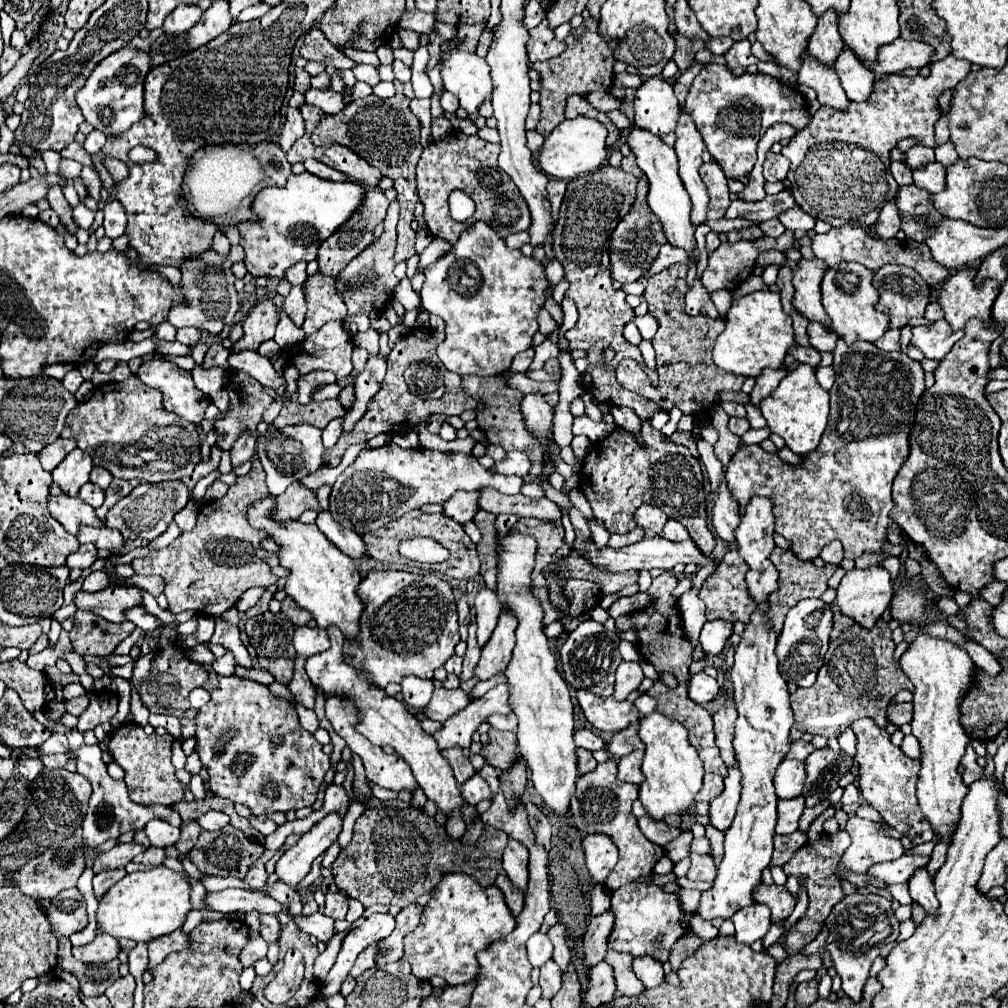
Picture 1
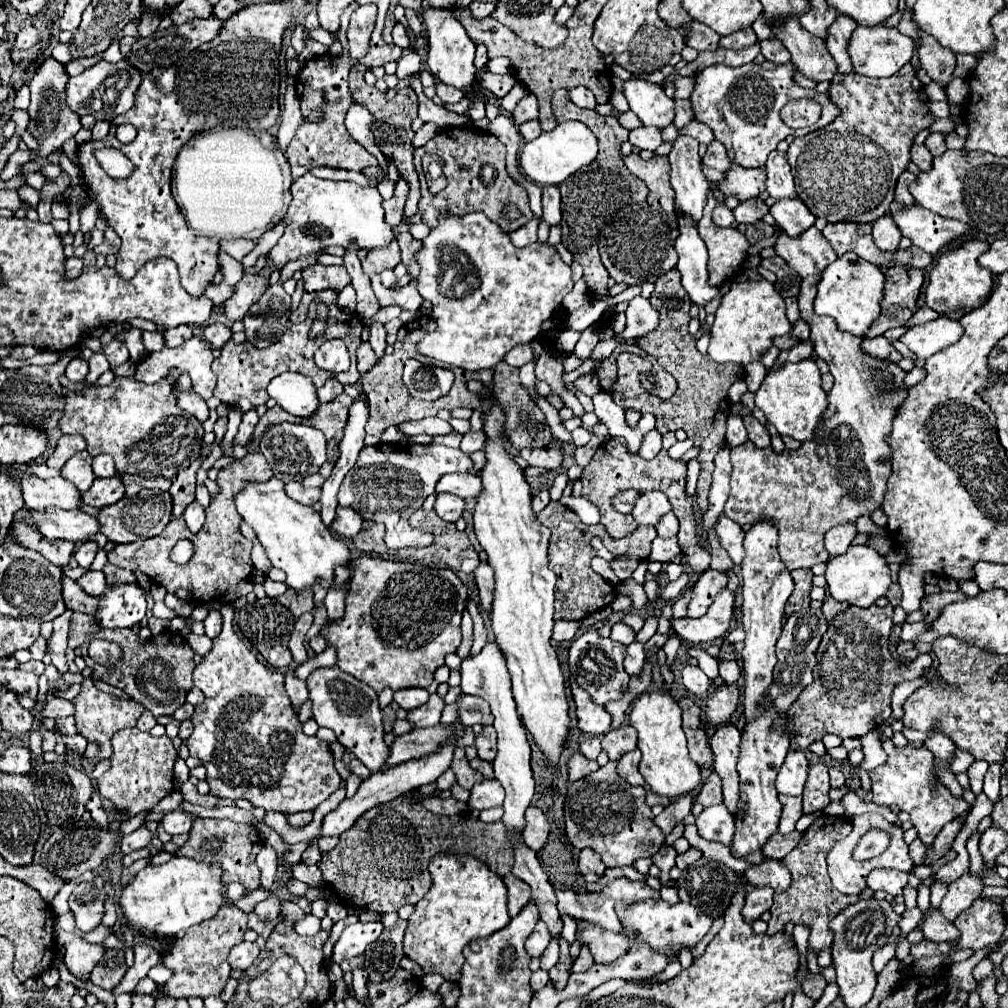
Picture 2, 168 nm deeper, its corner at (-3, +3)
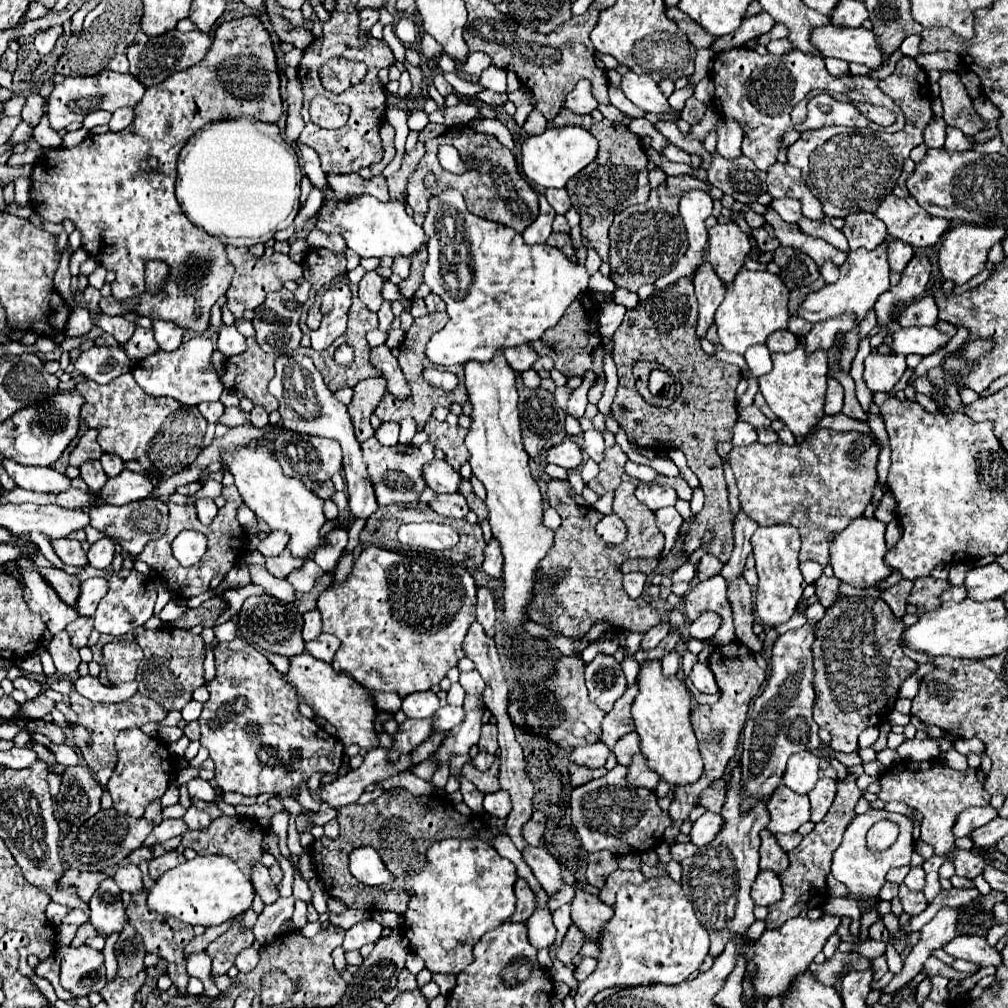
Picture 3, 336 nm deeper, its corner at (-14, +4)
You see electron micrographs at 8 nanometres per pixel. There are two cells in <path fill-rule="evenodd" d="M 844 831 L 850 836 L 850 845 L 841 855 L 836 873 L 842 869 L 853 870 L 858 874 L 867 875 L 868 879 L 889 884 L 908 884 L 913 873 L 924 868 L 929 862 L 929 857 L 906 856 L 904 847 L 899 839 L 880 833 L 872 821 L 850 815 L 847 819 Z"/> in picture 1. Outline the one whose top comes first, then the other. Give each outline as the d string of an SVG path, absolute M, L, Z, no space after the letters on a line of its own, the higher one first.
M850 815L844 831L850 836L850 845L841 855L835 871L838 874L848 869L866 875L873 865L904 856L902 842L880 833L872 821Z
M902 856L897 860L881 862L873 865L866 873L868 879L889 884L908 884L913 873L918 869L924 868L929 862L929 857L921 856Z

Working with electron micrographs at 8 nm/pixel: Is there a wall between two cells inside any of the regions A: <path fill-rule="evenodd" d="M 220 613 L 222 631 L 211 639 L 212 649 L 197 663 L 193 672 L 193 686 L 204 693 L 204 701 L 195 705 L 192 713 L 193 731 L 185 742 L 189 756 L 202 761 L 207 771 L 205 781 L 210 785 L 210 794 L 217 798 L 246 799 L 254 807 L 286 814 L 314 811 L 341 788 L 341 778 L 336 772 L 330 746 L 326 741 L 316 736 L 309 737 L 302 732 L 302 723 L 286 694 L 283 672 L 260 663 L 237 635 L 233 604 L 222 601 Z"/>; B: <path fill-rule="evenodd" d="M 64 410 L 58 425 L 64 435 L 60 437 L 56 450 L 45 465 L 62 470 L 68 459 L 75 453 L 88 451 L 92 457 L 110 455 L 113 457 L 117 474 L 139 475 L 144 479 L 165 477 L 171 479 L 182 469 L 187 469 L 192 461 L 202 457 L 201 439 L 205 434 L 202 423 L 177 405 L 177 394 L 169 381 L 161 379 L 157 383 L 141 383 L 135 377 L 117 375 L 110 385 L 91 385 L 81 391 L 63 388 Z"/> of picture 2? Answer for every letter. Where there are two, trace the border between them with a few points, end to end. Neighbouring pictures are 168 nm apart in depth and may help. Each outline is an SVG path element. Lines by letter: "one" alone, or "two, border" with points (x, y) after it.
A: one
B: two, border (64, 434), (79, 434), (85, 440), (86, 449)

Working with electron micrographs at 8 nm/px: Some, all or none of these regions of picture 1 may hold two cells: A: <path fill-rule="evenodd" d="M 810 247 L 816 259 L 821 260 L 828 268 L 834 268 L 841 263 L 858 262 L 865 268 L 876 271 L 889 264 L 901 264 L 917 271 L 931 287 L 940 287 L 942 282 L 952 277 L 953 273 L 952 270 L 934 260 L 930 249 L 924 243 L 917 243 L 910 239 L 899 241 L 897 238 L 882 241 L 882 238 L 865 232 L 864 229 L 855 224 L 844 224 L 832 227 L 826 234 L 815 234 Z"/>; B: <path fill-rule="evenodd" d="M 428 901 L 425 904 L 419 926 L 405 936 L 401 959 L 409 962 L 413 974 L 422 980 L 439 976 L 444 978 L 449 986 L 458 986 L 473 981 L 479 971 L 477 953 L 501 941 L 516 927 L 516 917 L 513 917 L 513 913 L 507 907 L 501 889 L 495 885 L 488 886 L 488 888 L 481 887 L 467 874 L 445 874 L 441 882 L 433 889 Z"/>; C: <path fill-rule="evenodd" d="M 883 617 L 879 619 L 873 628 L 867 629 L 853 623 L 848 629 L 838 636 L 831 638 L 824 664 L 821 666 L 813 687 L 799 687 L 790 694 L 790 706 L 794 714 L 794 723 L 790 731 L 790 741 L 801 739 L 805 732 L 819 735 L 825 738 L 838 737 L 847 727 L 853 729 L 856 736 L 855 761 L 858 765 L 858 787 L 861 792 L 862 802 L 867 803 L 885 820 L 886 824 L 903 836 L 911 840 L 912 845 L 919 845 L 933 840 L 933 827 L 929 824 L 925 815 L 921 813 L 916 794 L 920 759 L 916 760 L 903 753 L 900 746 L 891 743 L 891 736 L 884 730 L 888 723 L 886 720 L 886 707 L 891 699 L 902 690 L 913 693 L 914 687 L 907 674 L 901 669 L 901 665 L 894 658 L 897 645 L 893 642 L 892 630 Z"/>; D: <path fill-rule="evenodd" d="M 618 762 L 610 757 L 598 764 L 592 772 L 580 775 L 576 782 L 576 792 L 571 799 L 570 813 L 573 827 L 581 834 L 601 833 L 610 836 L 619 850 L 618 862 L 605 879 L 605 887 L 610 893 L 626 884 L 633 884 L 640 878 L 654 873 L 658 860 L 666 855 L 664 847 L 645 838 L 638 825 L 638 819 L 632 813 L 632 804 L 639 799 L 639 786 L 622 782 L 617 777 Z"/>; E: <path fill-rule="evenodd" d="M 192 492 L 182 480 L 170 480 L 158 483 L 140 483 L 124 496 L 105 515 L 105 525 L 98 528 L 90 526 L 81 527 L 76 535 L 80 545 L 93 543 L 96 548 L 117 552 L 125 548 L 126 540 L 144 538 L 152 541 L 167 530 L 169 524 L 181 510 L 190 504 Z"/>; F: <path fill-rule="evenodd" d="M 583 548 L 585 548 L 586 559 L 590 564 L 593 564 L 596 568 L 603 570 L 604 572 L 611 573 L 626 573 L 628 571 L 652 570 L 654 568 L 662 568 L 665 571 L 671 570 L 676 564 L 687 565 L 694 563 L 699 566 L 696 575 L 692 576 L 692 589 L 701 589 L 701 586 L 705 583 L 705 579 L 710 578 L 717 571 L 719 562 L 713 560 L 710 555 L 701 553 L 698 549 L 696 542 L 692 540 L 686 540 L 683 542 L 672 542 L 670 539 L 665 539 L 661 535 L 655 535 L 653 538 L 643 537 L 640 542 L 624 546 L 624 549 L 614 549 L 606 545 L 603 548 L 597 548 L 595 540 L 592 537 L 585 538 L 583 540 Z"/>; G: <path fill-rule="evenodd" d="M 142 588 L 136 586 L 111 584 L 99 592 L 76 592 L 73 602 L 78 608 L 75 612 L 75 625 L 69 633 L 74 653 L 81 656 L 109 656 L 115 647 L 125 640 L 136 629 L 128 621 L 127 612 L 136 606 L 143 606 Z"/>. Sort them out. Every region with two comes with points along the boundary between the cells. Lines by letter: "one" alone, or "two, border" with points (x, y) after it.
A: one
B: one
C: two, border (850, 726), (857, 718), (867, 716), (883, 729)
D: one
E: two, border (106, 525), (114, 528), (125, 540)
F: one
G: two, border (78, 609), (87, 609), (113, 622), (127, 621)

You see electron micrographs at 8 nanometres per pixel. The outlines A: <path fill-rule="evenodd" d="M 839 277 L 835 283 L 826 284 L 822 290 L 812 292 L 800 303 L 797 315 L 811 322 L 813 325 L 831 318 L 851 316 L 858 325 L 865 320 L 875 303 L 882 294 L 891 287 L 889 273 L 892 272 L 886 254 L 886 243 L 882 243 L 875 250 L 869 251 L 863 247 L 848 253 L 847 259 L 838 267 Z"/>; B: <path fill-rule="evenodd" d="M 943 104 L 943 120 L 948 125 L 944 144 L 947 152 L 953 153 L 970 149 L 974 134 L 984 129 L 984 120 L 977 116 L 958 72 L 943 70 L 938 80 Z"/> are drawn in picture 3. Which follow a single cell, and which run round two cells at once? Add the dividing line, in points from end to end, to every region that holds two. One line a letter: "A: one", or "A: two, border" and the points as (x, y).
A: one
B: two, border (948, 126), (958, 127), (970, 140)

